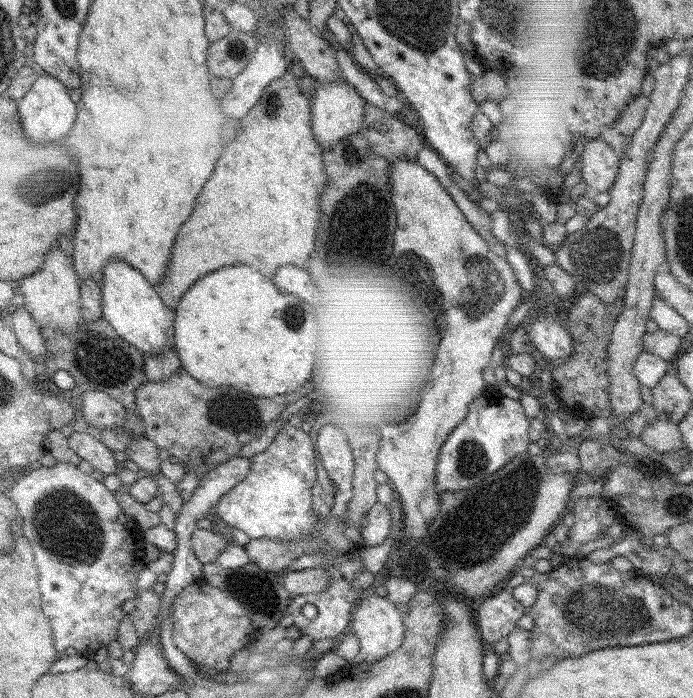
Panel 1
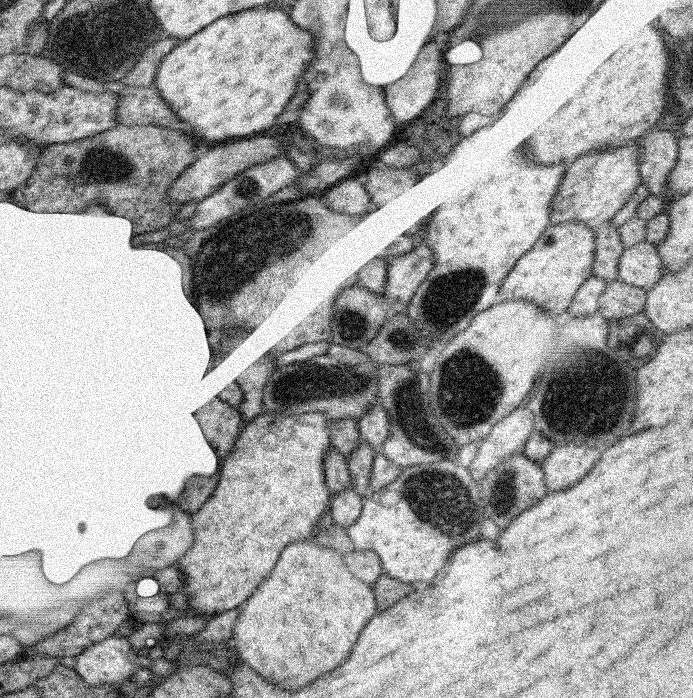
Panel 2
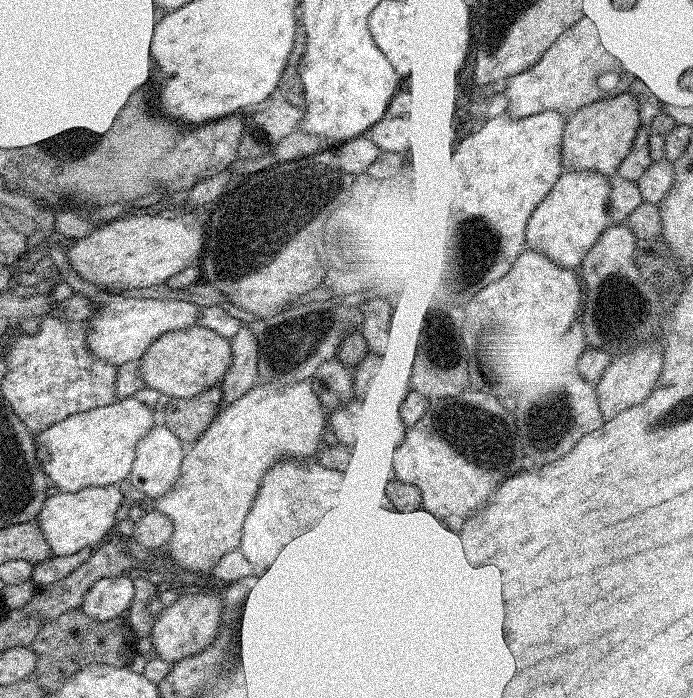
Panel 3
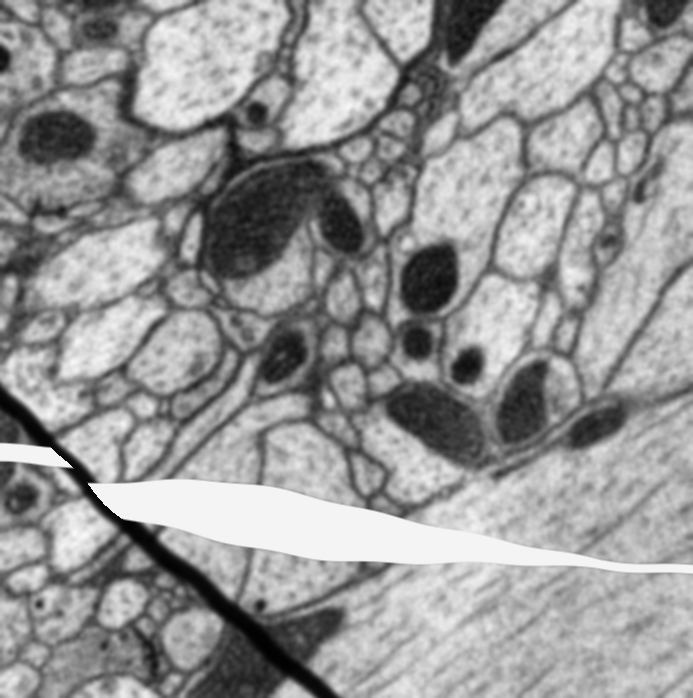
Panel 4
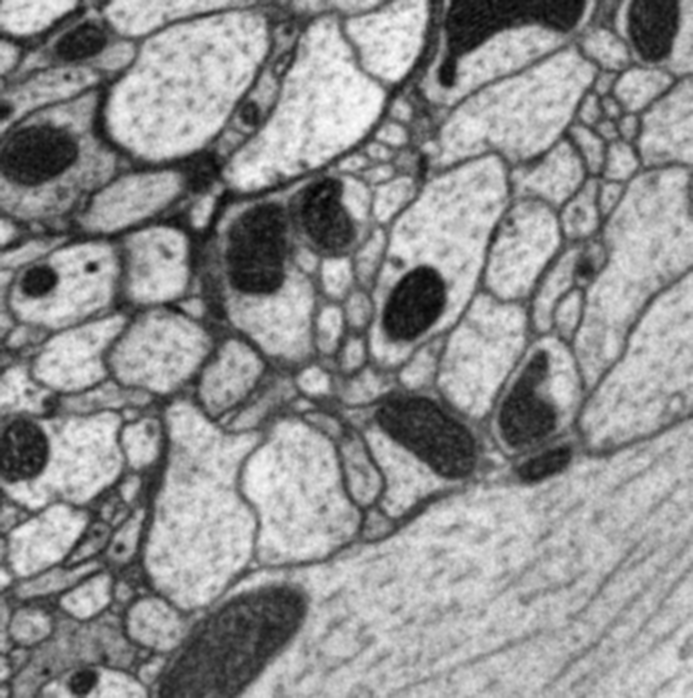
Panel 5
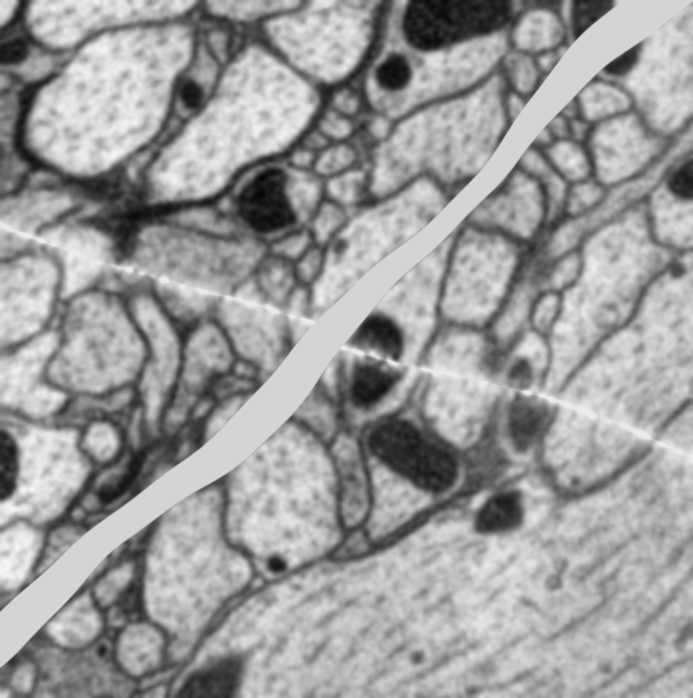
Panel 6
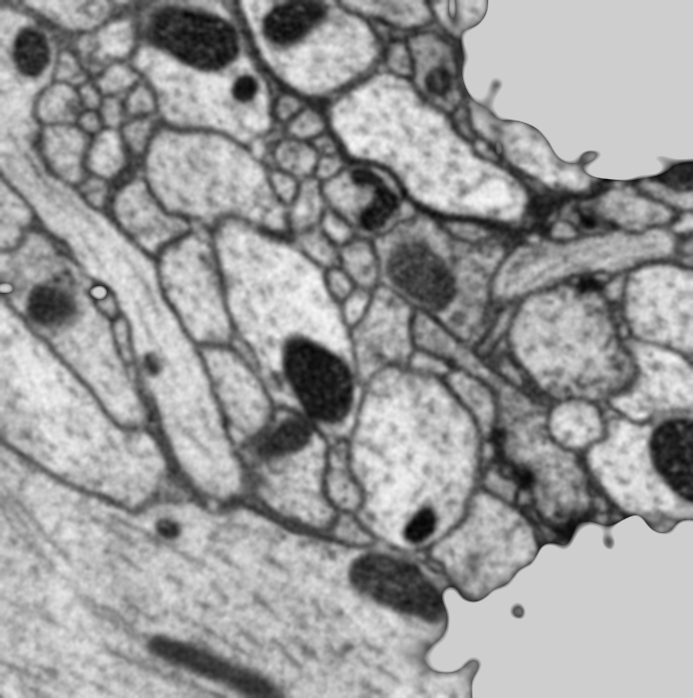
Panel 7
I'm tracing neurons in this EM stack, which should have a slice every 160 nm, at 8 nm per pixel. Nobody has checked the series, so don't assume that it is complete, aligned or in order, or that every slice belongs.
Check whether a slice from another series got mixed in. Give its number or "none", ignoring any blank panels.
1

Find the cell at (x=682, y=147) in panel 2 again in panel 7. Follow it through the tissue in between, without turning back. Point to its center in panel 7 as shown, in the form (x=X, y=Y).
(x=59, y=105)

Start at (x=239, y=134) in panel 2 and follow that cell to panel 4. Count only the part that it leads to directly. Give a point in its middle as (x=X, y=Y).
(x=199, y=63)

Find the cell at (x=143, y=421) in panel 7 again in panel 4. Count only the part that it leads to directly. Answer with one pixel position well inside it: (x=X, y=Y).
(x=662, y=225)

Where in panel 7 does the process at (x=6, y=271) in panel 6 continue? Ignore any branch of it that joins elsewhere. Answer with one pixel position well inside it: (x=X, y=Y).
(x=665, y=304)

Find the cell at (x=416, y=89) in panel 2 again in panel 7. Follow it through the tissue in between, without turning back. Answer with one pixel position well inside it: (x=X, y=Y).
(x=301, y=35)

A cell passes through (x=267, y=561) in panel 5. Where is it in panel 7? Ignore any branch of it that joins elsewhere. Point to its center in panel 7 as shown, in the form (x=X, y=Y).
(x=415, y=454)

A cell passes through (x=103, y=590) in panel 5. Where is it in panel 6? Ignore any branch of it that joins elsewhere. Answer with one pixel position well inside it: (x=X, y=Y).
(x=77, y=626)

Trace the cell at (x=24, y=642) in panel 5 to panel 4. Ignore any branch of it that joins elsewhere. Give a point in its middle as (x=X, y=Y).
(x=59, y=613)

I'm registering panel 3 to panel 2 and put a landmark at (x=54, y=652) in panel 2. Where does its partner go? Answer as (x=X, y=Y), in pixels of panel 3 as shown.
(x=76, y=600)

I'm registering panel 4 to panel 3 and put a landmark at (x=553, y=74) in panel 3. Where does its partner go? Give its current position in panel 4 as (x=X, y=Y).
(x=538, y=51)

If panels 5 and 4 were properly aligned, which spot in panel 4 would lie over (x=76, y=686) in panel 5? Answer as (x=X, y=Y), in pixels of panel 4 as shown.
(x=86, y=696)

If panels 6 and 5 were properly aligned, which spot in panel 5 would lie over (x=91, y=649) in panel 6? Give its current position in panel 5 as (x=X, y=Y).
(x=85, y=619)

